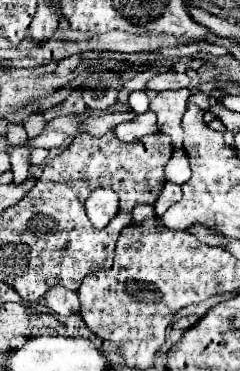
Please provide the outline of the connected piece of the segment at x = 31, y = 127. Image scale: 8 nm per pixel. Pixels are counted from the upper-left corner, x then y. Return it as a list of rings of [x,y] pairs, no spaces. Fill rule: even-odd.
[[[32,112],[32,114],[24,120],[24,128],[26,128],[26,132],[28,132],[28,138],[38,136],[38,134],[42,132],[42,128],[44,128],[44,124],[42,124],[42,114],[40,114],[40,112]]]

